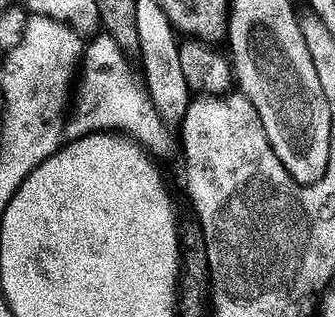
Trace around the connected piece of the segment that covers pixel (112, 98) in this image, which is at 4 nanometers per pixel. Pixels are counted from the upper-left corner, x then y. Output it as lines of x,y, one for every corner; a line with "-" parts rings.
105,35
98,36
93,38
95,41
91,45
89,42
85,46
82,54
76,74
76,92
64,122
65,136
73,139
89,133
121,133
137,141
155,158
163,159
173,149
175,152
175,138
174,141
170,138
171,126
156,111
135,62
126,58
129,57
127,50
121,49
116,39

